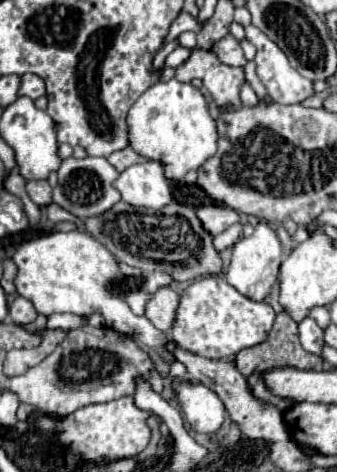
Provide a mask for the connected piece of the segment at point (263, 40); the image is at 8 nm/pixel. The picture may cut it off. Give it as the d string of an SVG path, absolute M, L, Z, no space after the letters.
M248 26L246 40L256 46L256 74L276 102L300 104L314 96L314 84L290 66L286 54L266 34L256 26Z

